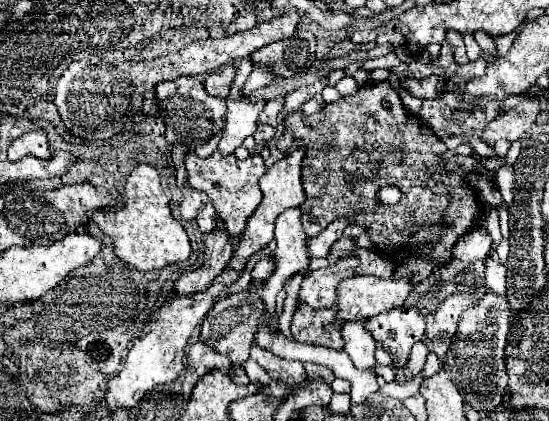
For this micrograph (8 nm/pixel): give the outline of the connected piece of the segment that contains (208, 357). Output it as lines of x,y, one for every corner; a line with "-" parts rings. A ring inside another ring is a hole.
199,338
195,344
191,344
189,354
187,354
187,370
183,378
183,398
185,400
189,400
189,394
193,390
191,386
195,386
197,380
203,378
203,374
207,374
213,368
229,374
231,370
229,358
225,358
225,354
219,354
217,350
213,350

